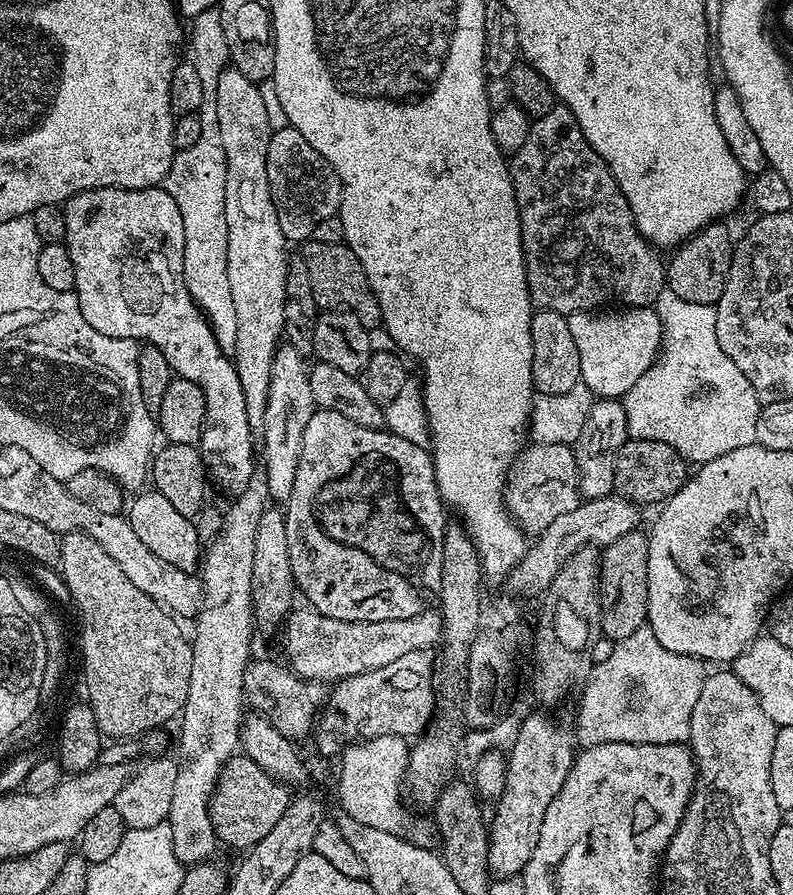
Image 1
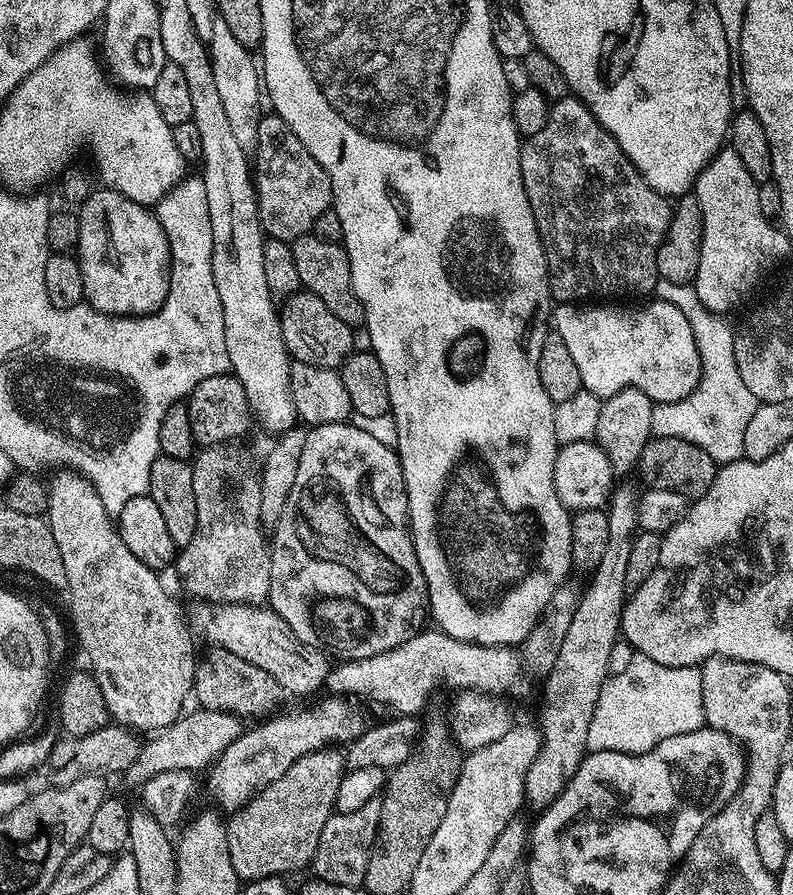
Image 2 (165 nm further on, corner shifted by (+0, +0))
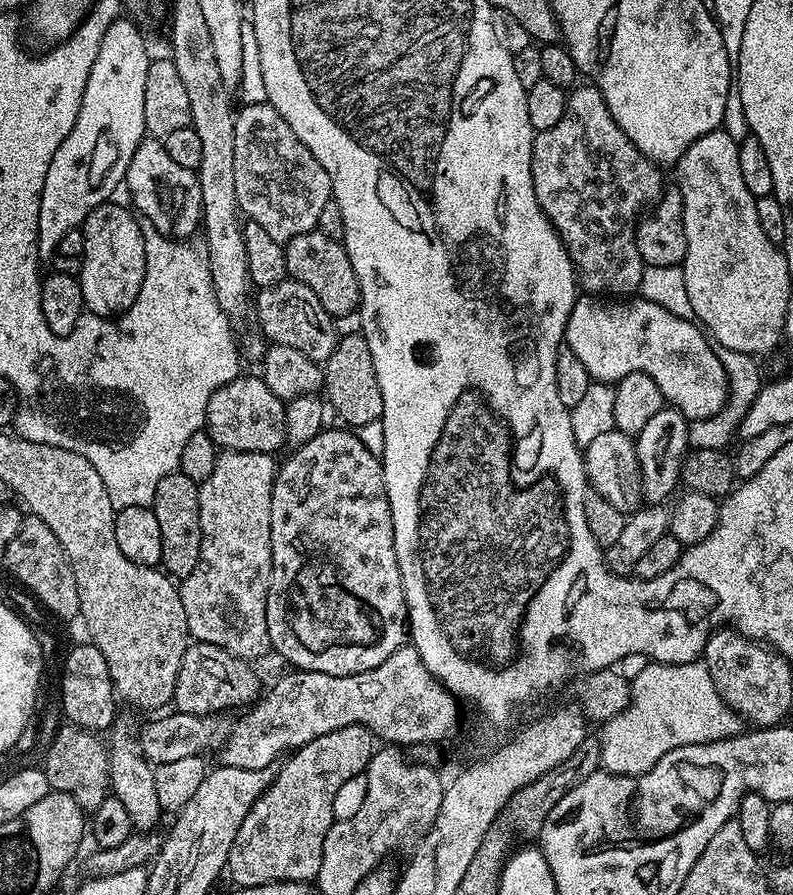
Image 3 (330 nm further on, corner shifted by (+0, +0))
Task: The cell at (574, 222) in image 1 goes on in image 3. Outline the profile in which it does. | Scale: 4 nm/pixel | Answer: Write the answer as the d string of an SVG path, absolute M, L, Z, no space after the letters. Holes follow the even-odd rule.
M591 82L582 84L568 92L566 114L562 114L562 119L555 126L550 126L550 130L542 130L532 137L534 194L538 198L538 206L542 206L546 218L570 254L579 287L588 294L628 298L639 289L646 267L638 254L636 226L645 209L662 195L661 169L647 160L630 138L626 138L622 126L614 122L610 106L606 106L606 98L602 98L596 85Z

